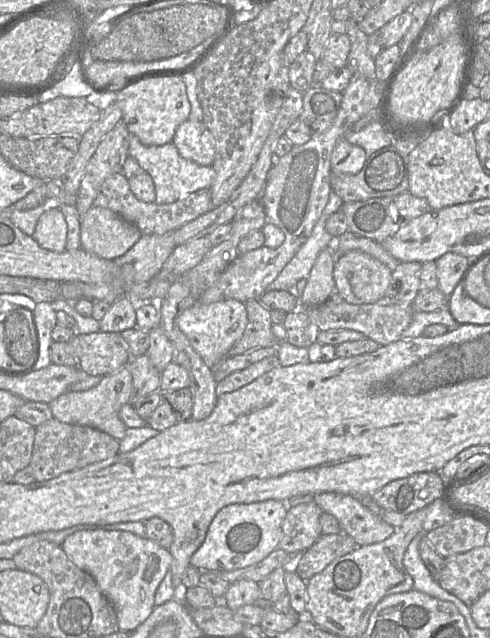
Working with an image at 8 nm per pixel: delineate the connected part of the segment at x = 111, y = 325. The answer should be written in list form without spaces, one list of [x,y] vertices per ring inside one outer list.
[[[126,296],[116,300],[99,322],[98,332],[121,333],[135,328],[137,305]]]

